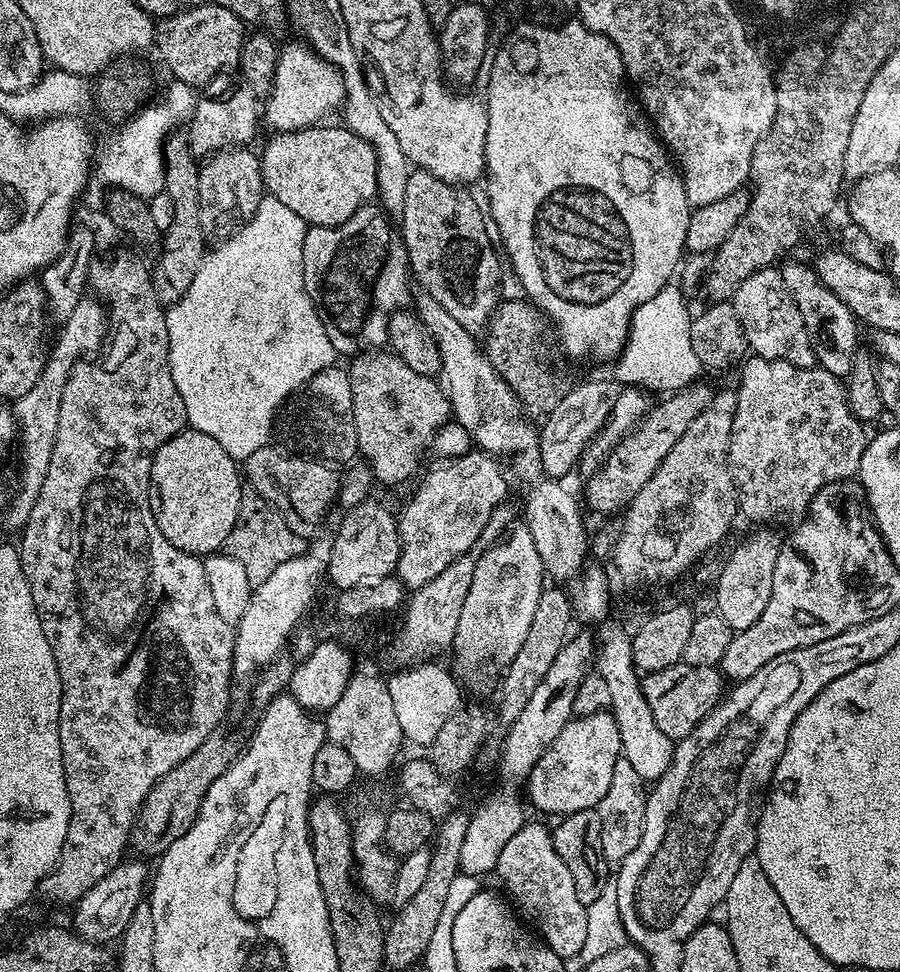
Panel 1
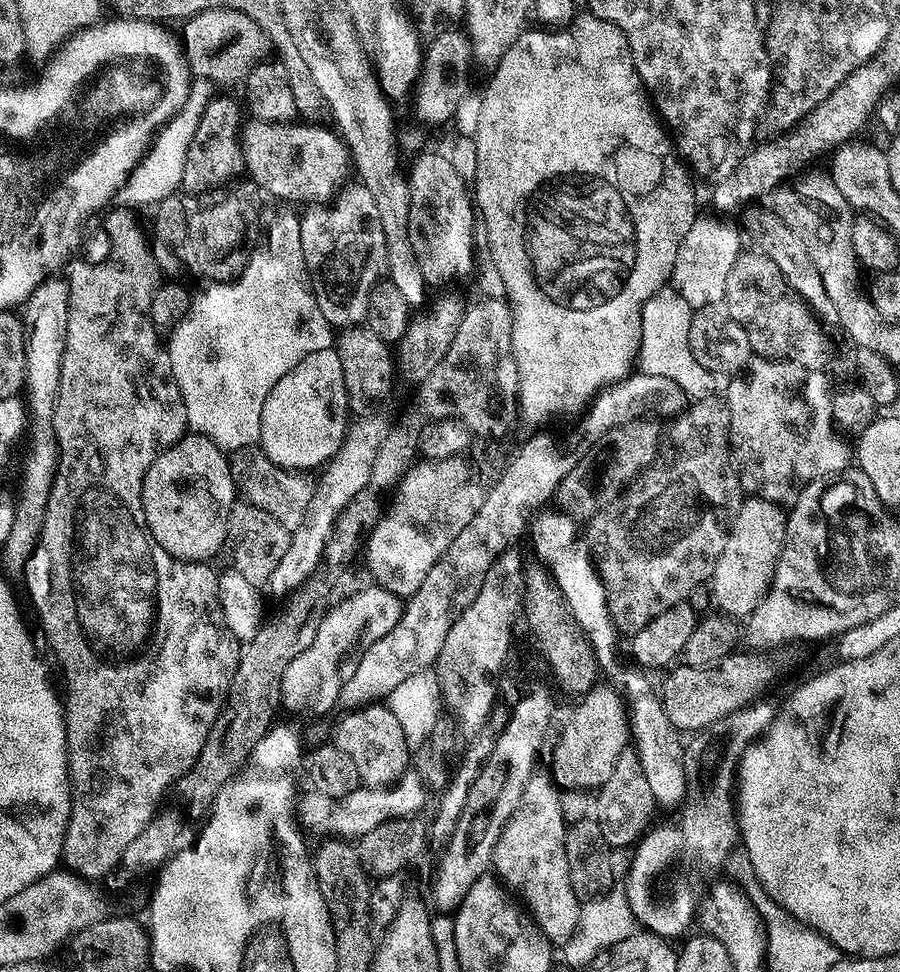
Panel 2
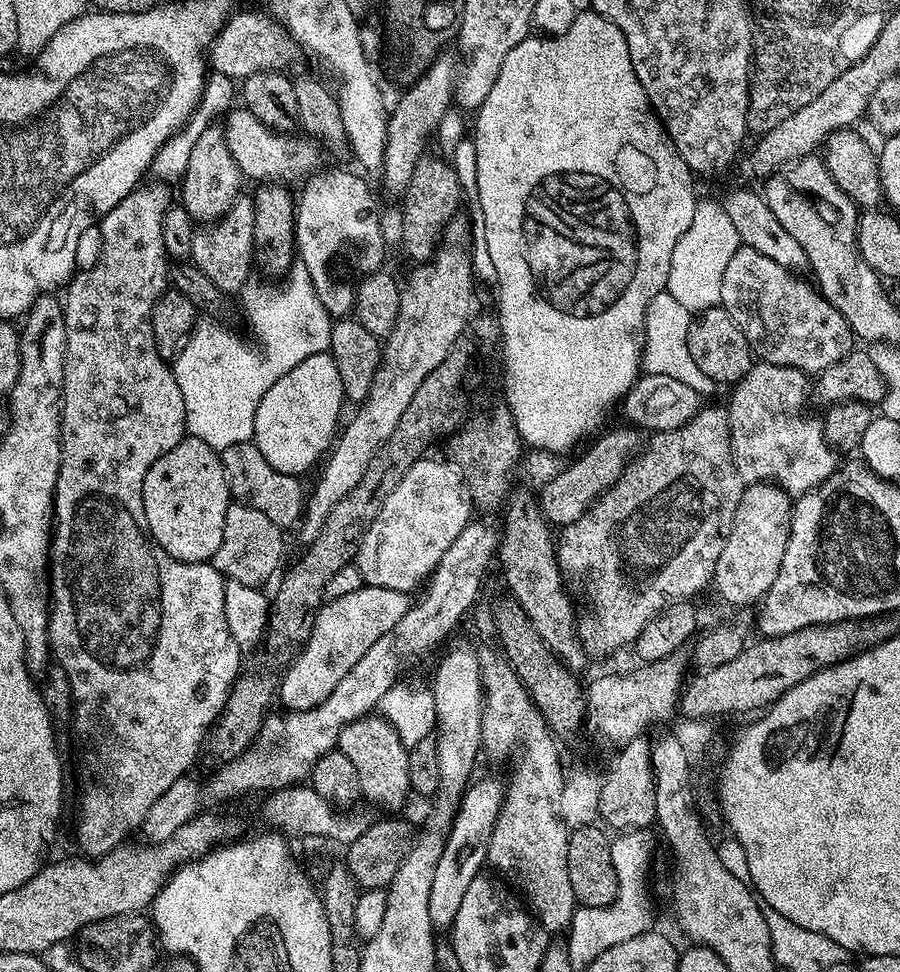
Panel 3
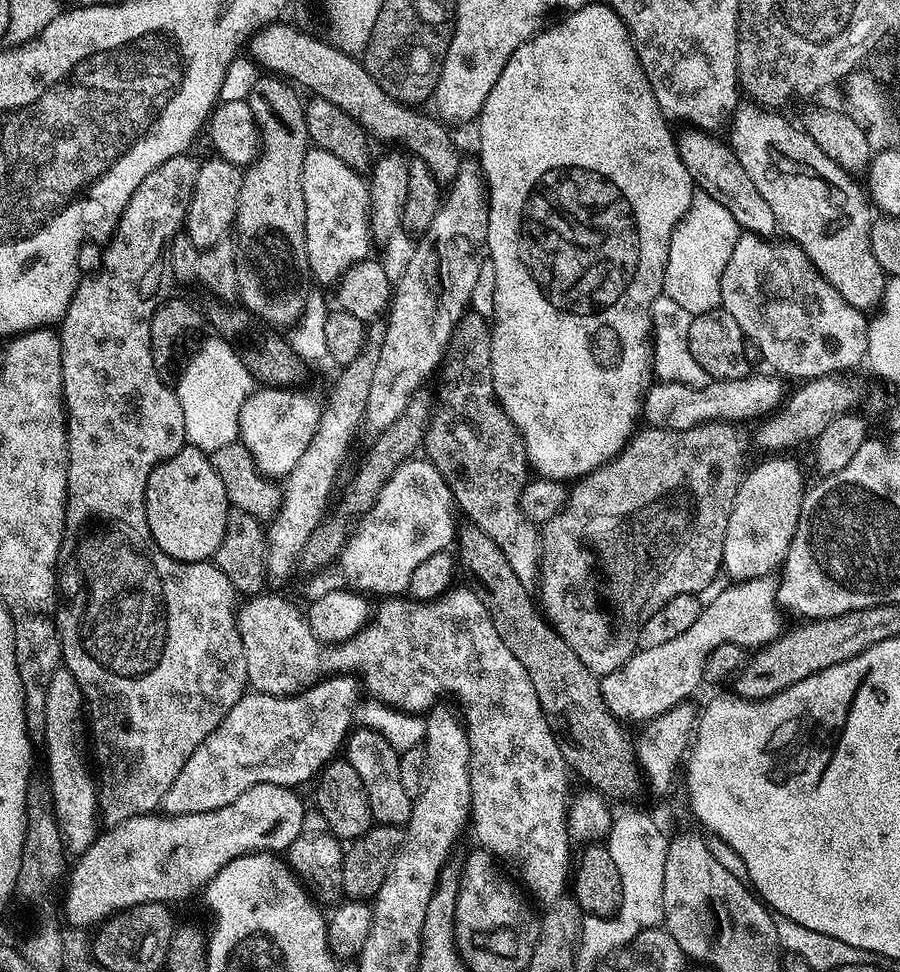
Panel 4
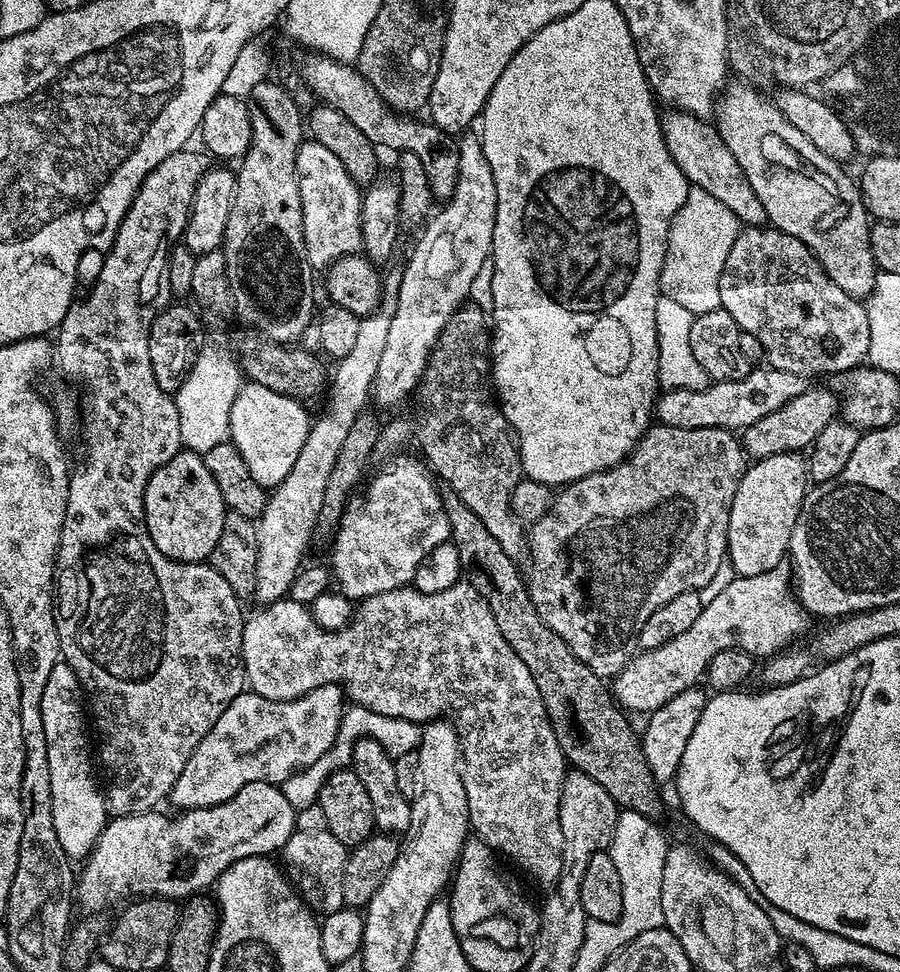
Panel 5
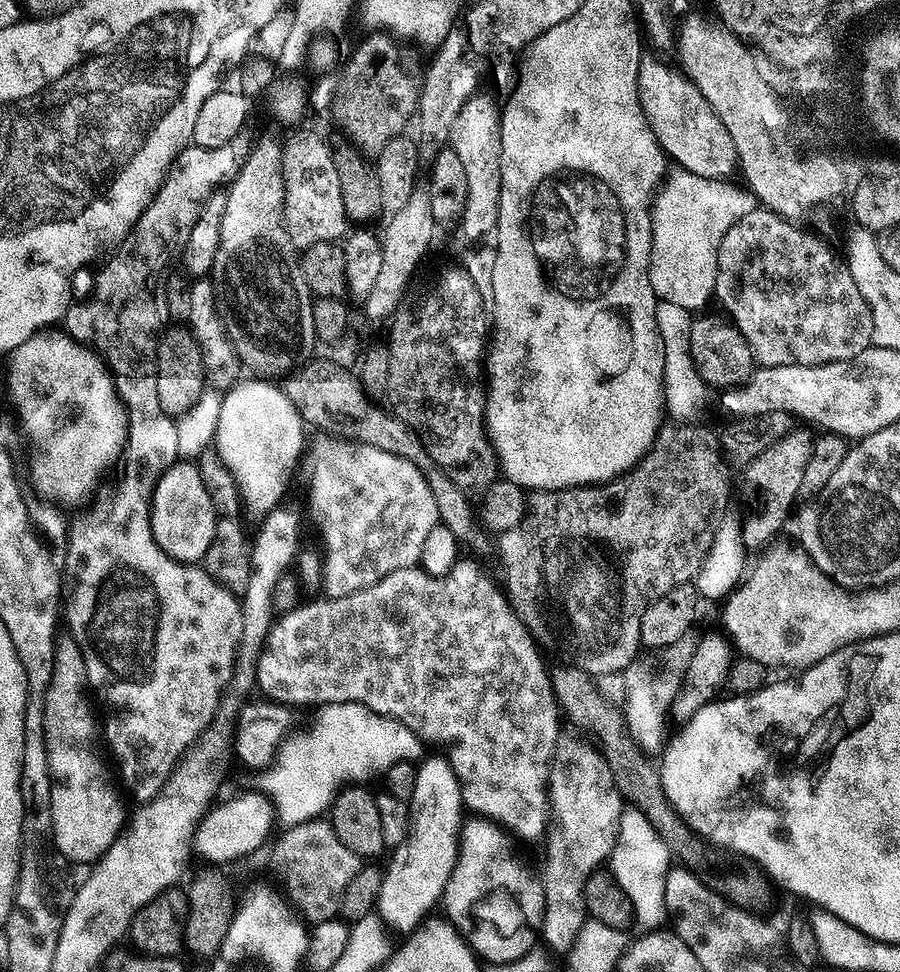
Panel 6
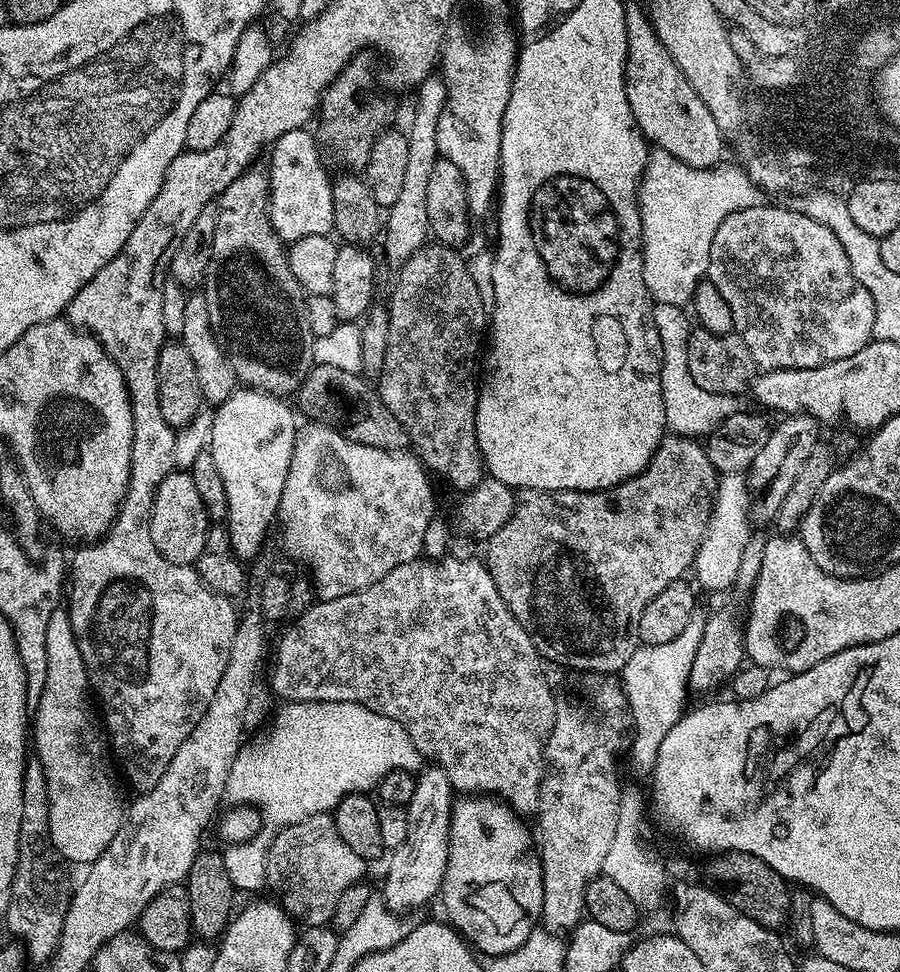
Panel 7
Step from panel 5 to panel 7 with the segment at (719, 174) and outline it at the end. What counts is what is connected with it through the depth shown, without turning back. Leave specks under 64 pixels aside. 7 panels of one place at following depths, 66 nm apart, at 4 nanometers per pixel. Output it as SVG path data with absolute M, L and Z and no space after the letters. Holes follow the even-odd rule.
M625 3L628 61L626 62L626 92L636 124L645 140L659 151L678 158L686 166L715 168L724 156L725 133L698 98L694 86L672 61L672 55L662 46L649 13L636 4Z

